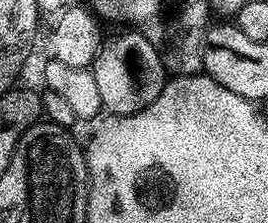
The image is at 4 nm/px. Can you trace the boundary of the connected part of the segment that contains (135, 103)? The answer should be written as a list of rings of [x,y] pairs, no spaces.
[[[125,29],[122,35],[113,35],[104,40],[99,49],[99,53],[95,57],[91,68],[95,81],[99,88],[99,97],[103,100],[103,108],[109,115],[134,115],[140,111],[146,111],[151,105],[151,101],[155,101],[155,97],[159,97],[159,93],[164,89],[167,82],[167,72],[160,60],[155,45],[149,39],[148,34],[142,33],[137,29]]]

